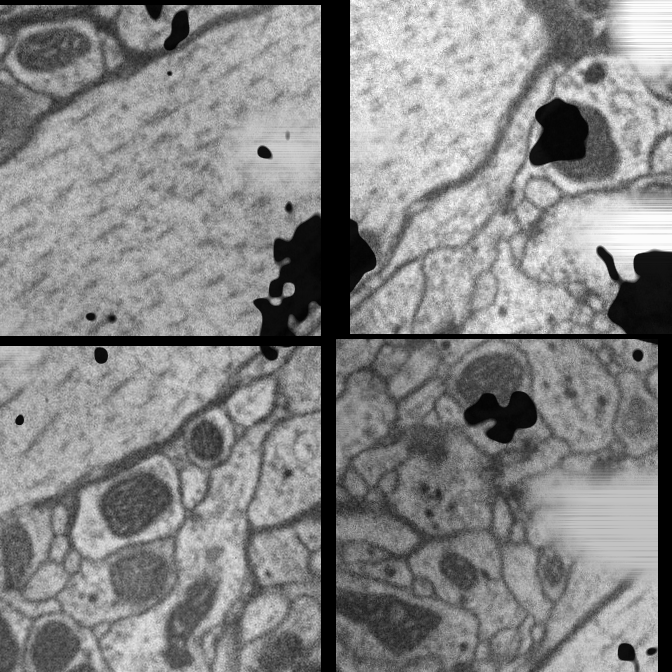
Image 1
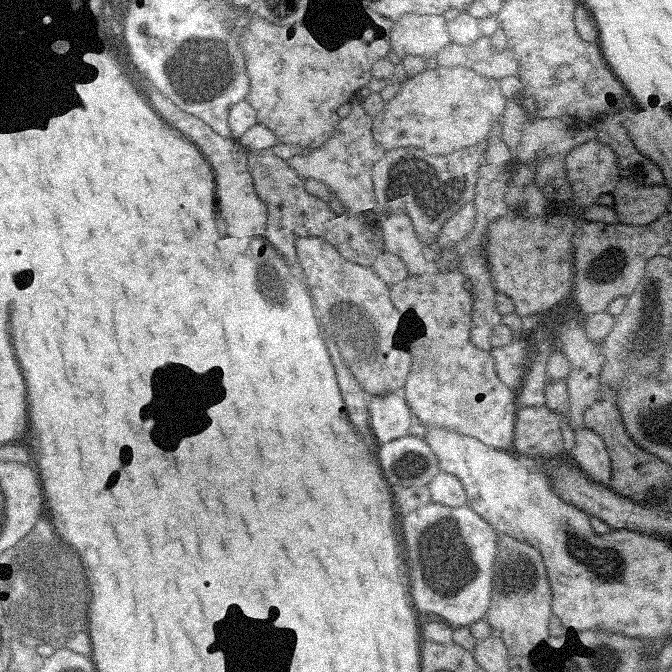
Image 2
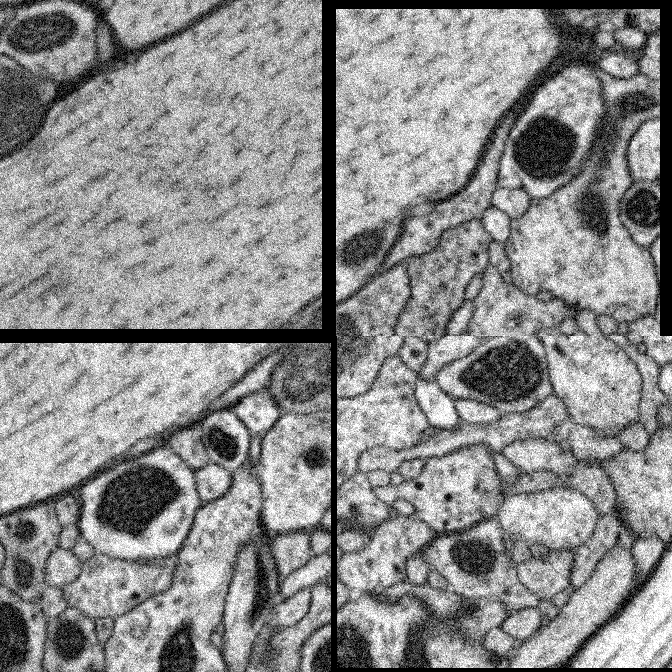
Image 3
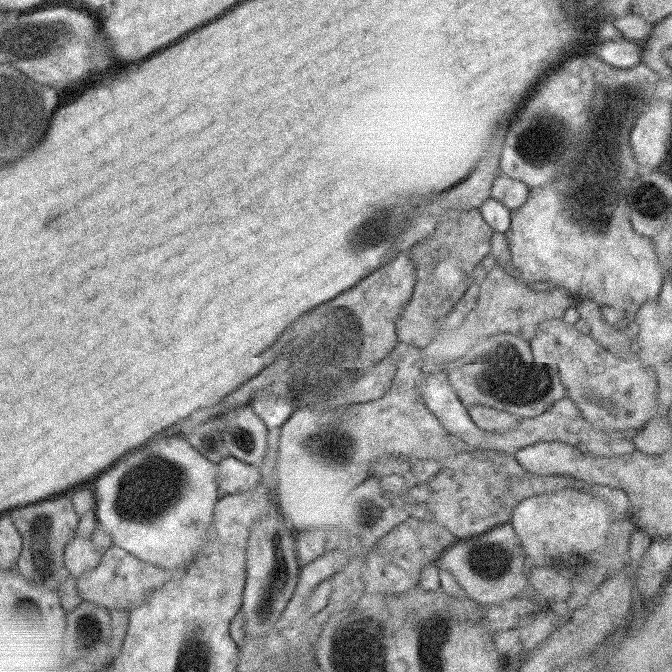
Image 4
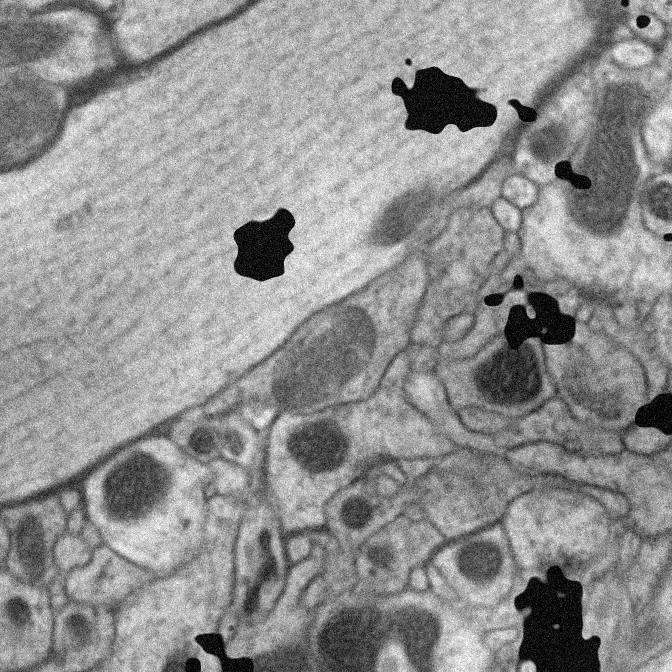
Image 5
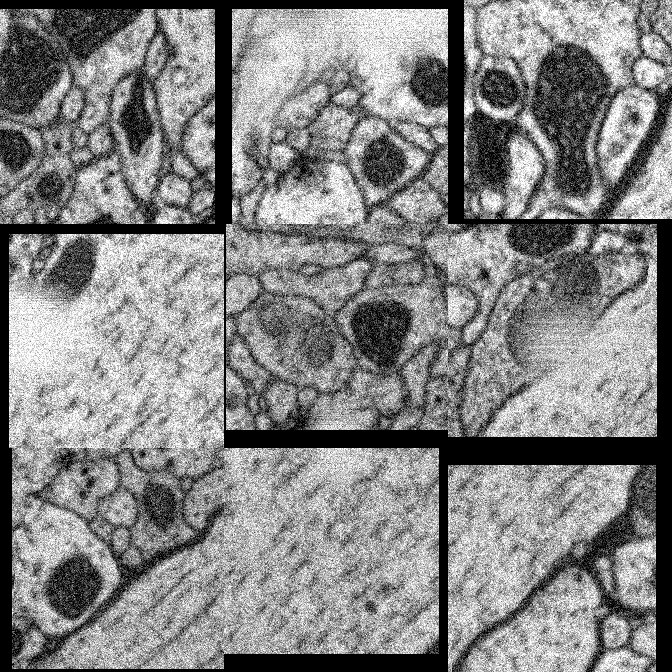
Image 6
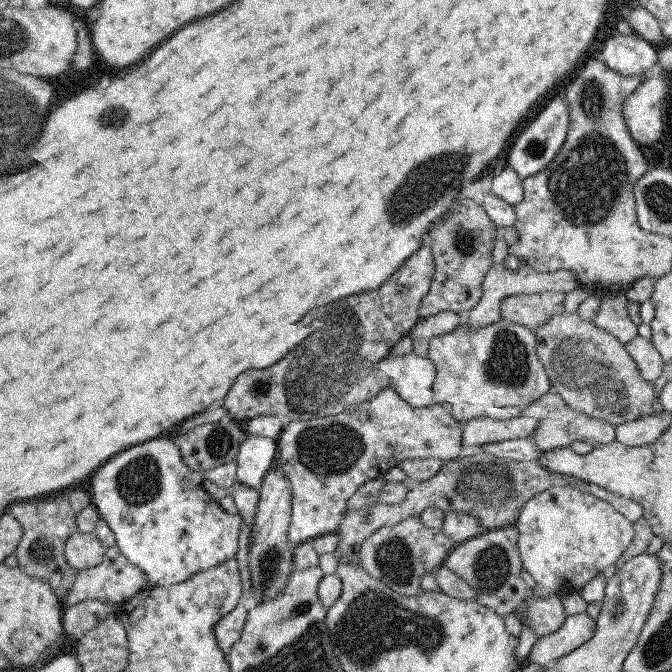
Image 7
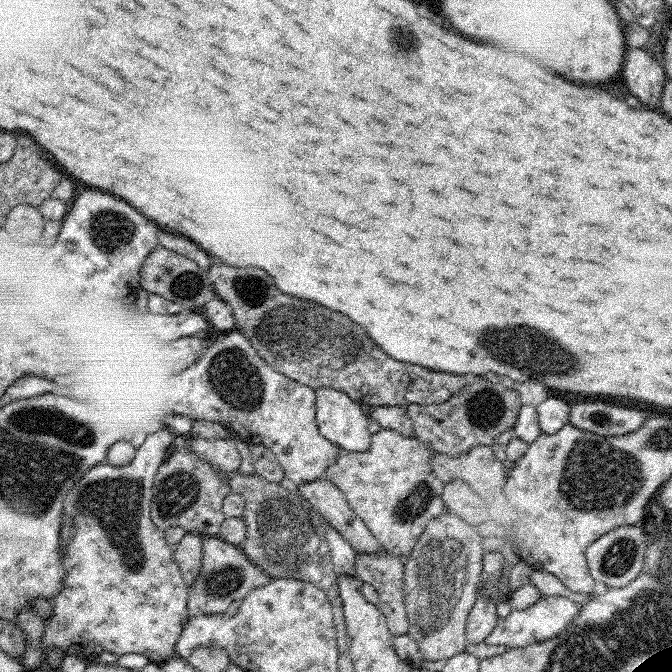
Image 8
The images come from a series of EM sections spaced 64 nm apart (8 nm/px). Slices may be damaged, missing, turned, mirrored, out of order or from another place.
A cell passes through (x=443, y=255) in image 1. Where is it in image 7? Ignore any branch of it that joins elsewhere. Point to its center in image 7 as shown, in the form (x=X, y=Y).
(x=462, y=241)

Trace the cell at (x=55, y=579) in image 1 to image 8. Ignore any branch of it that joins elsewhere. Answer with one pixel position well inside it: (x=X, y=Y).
(x=24, y=225)

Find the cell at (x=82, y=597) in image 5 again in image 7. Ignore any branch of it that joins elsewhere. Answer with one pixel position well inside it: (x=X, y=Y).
(x=115, y=582)

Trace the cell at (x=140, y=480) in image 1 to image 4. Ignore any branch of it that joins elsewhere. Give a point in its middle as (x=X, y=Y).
(x=159, y=504)

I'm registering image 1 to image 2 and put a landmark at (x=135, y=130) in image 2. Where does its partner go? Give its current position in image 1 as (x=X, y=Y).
(x=497, y=93)

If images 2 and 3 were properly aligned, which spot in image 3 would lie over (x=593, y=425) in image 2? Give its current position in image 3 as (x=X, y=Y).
(x=310, y=604)

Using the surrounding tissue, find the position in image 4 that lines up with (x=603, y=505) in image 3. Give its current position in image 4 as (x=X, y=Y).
(x=615, y=510)

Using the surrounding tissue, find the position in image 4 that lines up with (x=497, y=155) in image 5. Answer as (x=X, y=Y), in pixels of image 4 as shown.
(x=485, y=155)

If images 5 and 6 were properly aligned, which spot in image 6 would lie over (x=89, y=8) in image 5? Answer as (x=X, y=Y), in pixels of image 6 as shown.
(x=624, y=615)

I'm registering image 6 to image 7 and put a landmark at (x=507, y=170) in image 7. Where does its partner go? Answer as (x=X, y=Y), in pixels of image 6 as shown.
(x=653, y=87)

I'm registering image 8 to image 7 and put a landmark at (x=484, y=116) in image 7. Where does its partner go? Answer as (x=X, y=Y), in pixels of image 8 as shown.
(x=601, y=357)

